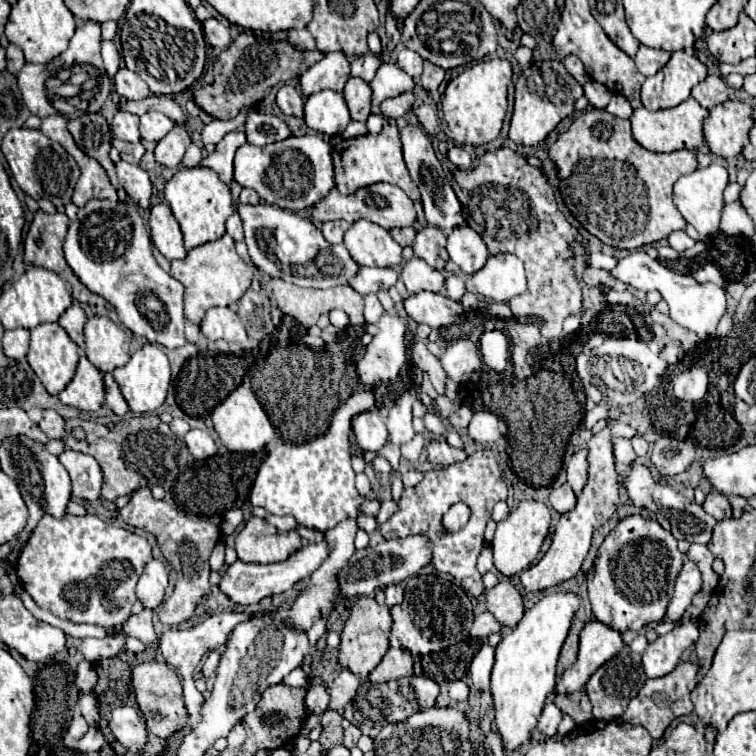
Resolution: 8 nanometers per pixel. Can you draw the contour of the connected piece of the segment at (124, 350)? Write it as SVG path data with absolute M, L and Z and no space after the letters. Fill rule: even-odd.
M93 316L85 324L85 356L101 372L113 372L129 362L129 338L107 316Z

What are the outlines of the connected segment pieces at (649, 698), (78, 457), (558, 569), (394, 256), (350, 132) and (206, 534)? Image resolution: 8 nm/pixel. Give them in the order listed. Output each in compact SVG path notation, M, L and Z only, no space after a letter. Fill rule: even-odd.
M679 662L675 666L673 672L669 672L667 676L655 678L655 680L647 680L645 686L639 690L639 694L631 700L631 704L627 706L627 710L619 716L619 720L631 722L631 724L641 724L643 728L649 730L649 734L653 738L661 738L665 728L679 716L689 714L693 710L691 704L691 690L697 686L697 670L699 666L693 662Z
M63 450L59 454L59 462L67 468L71 482L73 482L73 496L83 498L83 500L99 500L101 492L101 466L97 460L89 454L83 452L73 452L73 450Z
M609 420L609 424L587 442L587 446L589 446L589 480L577 498L577 506L571 512L561 514L561 518L555 526L553 544L547 550L547 554L535 566L521 572L521 586L525 588L525 592L529 592L529 594L541 592L545 588L557 586L557 584L573 578L581 570L581 564L591 546L591 536L593 536L595 528L599 528L613 516L615 504L619 502L619 474L615 472L611 426L613 426L613 420Z
M357 220L345 232L345 246L359 266L397 268L401 264L401 246L391 234L369 220Z
M349 122L349 126L345 128L345 132L341 134L343 138L357 138L357 136L365 136L367 134L367 126L361 122Z
M137 488L129 500L129 504L119 510L125 524L131 524L135 528L143 528L155 534L157 544L161 548L161 554L165 560L173 566L177 572L177 584L173 590L173 596L161 606L159 620L167 626L177 626L193 616L195 604L201 602L201 598L209 592L209 554L215 548L215 544L221 538L219 524L209 522L201 516L191 516L189 512L177 510L169 506L165 500L155 500L151 496L149 488Z

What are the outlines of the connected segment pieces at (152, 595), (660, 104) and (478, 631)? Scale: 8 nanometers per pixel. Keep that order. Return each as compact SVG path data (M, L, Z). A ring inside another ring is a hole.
M151 560L137 582L137 598L145 610L157 610L167 590L167 568L161 560Z
M673 52L671 60L655 74L655 76L649 76L643 84L643 90L641 90L641 102L647 110L663 110L663 108L673 108L677 104L681 104L683 100L689 98L691 94L691 88L695 84L699 84L703 78L707 76L707 68L705 64L699 62L697 56L693 56L691 52Z
M483 612L483 614L475 616L473 628L471 628L473 638L487 638L493 632L501 632L501 624L495 620L495 616L491 612Z

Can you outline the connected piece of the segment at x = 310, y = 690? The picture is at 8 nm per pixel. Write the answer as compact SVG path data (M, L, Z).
M309 676L309 686L307 686L307 712L309 714L323 714L327 710L329 704L329 694L327 688L323 686L323 682L315 676Z

